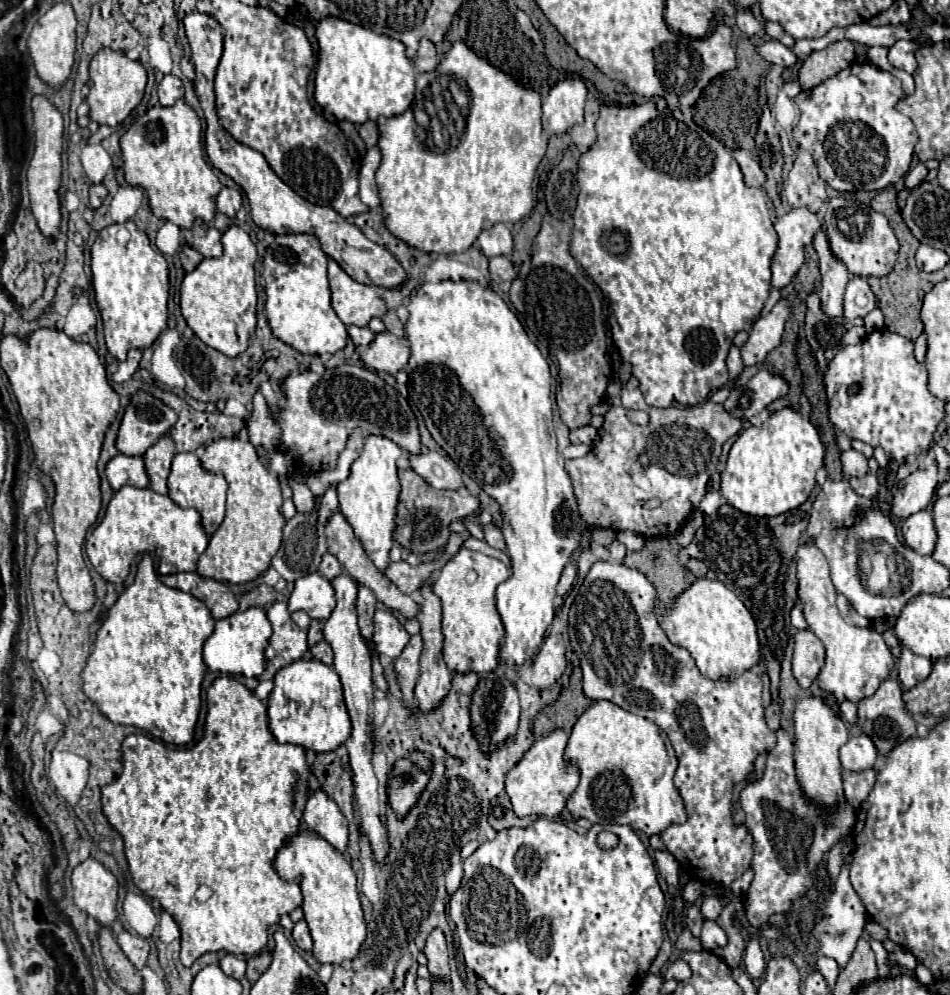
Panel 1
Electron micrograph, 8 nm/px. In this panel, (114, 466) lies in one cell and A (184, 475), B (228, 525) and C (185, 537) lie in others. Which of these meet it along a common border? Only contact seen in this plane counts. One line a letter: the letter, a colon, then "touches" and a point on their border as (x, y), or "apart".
A: apart
B: apart
C: touches (131, 486)

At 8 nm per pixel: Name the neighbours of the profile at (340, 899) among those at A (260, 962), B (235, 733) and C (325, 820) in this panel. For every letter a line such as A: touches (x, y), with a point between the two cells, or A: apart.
A: apart
B: touches (280, 876)
C: touches (324, 840)

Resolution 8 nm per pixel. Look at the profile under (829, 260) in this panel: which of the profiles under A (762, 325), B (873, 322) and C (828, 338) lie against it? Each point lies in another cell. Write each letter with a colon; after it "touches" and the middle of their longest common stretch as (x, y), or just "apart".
A: apart
B: apart
C: touches (827, 312)

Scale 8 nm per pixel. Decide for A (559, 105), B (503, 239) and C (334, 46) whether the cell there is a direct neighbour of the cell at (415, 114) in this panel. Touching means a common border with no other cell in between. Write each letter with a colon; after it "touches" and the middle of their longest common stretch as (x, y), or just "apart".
A: touches (541, 117)
B: touches (490, 225)
C: touches (408, 106)

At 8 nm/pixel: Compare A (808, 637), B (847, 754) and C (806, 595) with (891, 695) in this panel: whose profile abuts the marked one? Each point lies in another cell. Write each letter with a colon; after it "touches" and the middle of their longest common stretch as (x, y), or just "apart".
A: apart
B: touches (872, 741)
C: touches (876, 690)

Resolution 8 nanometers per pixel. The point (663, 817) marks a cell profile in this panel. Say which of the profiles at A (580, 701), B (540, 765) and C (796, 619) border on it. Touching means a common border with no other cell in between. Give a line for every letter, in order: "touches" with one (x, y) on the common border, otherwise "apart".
A: touches (579, 716)
B: touches (578, 771)
C: apart

